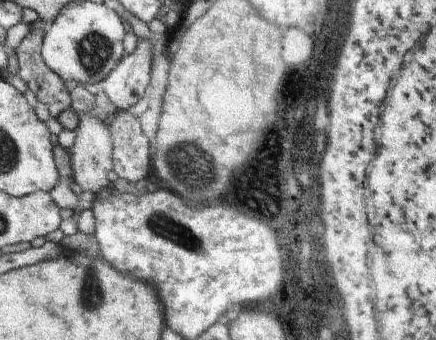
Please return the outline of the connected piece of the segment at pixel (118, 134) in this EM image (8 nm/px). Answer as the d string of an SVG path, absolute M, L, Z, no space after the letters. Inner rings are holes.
M122 112L116 120L109 120L115 142L115 170L128 182L147 180L152 172L151 138L143 129L140 117Z

